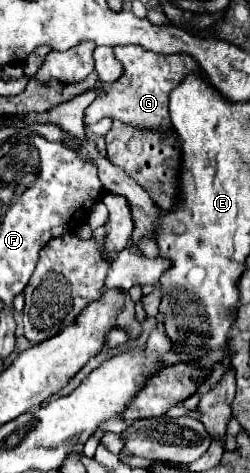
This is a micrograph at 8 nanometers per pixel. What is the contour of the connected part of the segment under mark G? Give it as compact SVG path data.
M115 46L113 50L115 50L115 58L123 64L123 76L113 84L103 84L103 82L97 84L97 88L103 88L105 94L99 96L85 110L83 122L91 126L101 118L111 116L111 118L121 120L125 124L137 124L137 128L165 128L165 124L171 126L171 120L169 120L169 90L175 88L185 76L199 74L201 72L199 64L189 54L155 54L155 52L149 52L141 46Z

